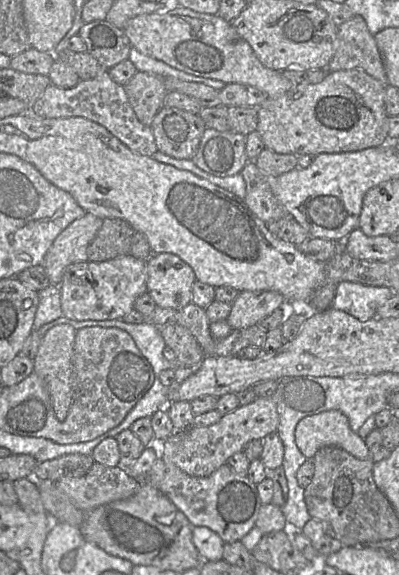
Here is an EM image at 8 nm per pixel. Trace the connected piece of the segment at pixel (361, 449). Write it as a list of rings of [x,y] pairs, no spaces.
[[[339,410],[302,418],[295,428],[295,443],[308,459],[326,446],[342,448],[358,459],[367,459],[370,454],[364,439],[350,428],[348,418]]]

